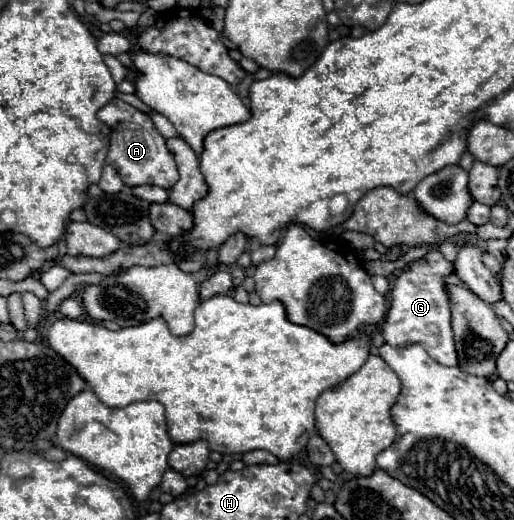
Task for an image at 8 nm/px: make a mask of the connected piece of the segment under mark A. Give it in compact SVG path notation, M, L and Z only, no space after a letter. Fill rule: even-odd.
M112 99L106 107L98 111L98 119L112 127L110 149L106 155L106 163L116 169L116 173L124 179L126 185L156 185L162 189L170 189L178 179L178 169L172 151L166 145L166 139L156 131L152 119L138 111L136 107L124 103L122 99Z

